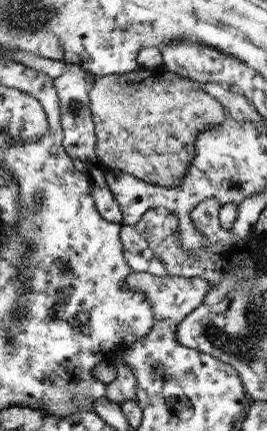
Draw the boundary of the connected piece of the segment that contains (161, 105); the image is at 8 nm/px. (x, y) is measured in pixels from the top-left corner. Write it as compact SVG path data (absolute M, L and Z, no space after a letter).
M155 67L145 71L135 70L129 75L109 74L98 76L89 93L92 120L97 137L96 153L107 169L131 173L155 187L175 189L189 172L195 156L197 135L205 128L216 127L225 120L224 107L217 98L199 86L199 82L189 80L171 72L165 67Z

